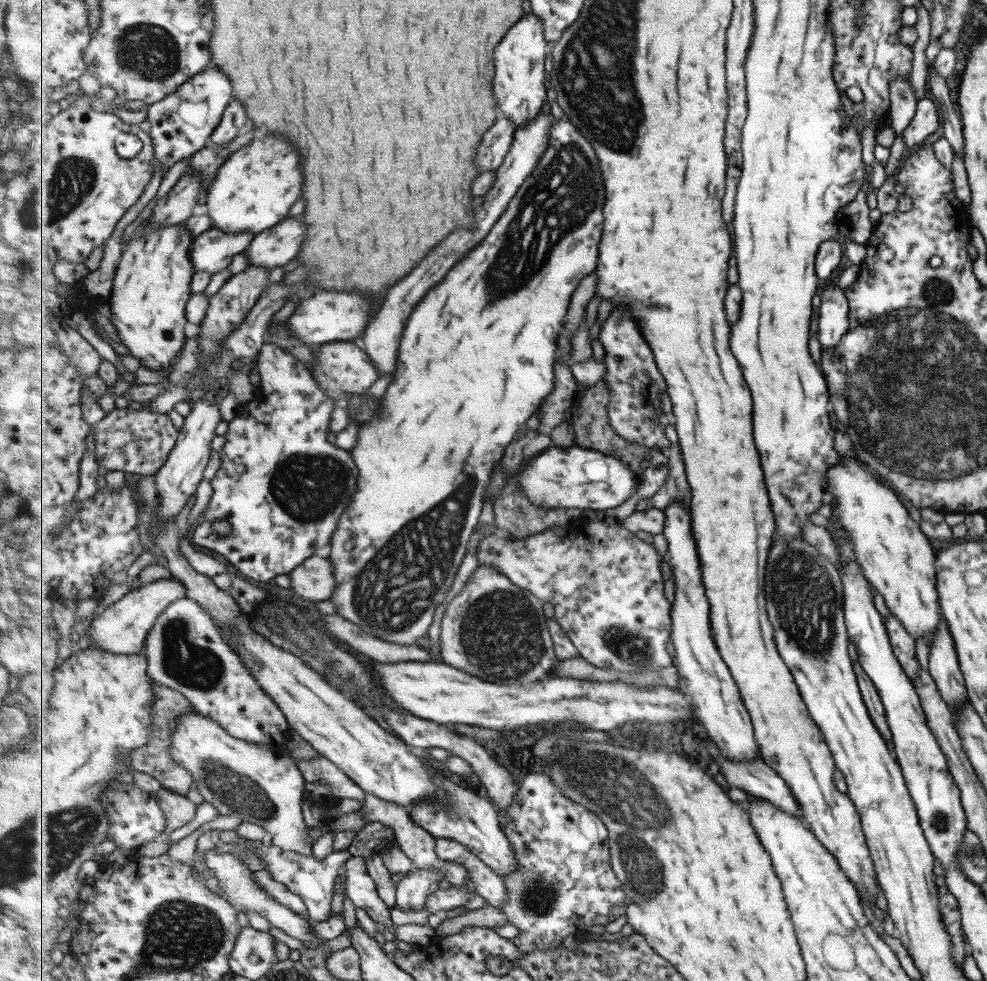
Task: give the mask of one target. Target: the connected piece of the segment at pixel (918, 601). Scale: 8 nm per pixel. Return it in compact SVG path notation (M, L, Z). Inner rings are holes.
M840 456L840 464L830 467L827 474L828 489L837 500L834 517L842 525L842 529L848 532L864 577L884 598L883 602L886 603L888 610L902 623L906 632L913 636L915 641L928 638L928 642L932 643L936 626L940 624L943 616L936 588L936 566L934 566L936 554L929 538L922 533L918 522L910 517L900 498L890 488L886 488L876 476L866 472L863 464L858 464L854 458Z

